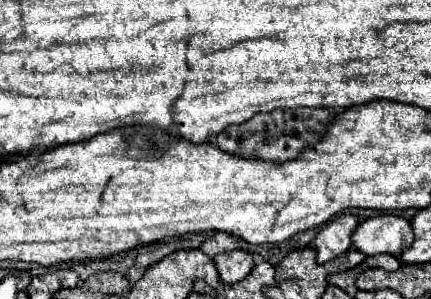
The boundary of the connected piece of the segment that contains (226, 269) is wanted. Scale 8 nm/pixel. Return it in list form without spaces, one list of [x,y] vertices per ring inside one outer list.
[[[234,249],[234,251],[224,251],[214,257],[216,269],[220,273],[220,279],[224,283],[236,283],[242,281],[254,267],[254,259],[248,251]]]

